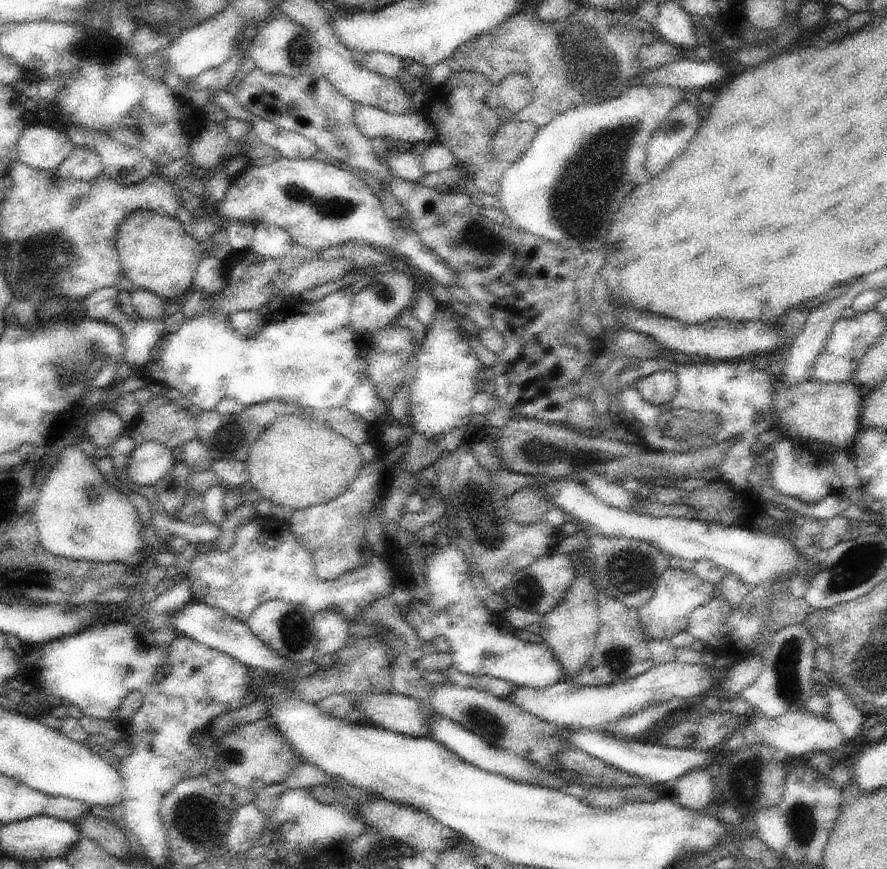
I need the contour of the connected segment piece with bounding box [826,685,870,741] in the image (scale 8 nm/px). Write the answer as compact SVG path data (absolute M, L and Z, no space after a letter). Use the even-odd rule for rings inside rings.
M826 685L826 694L830 706L831 719L842 732L847 741L864 734L869 727L870 719L860 712L859 706L842 690Z

